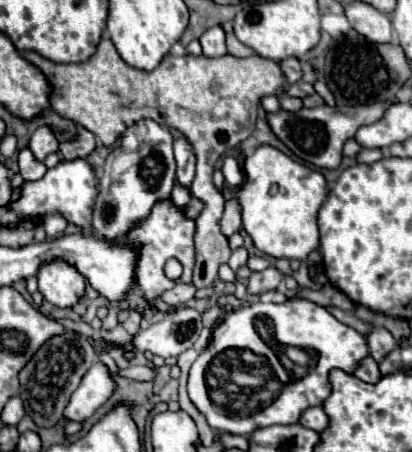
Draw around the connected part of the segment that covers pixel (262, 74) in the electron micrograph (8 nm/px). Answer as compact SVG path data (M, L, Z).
M103 38L97 44L95 54L79 64L51 62L35 52L23 52L23 56L39 68L51 84L51 110L93 132L103 146L113 146L113 142L123 136L123 130L141 118L151 118L161 126L177 128L191 138L191 146L195 146L197 156L197 172L191 182L191 194L205 202L205 208L197 218L197 262L193 284L197 288L211 286L217 278L219 266L231 256L229 242L219 228L225 198L213 184L211 174L219 156L241 144L253 132L261 98L283 92L285 78L279 66L261 56L235 58L225 54L219 58L207 58L167 54L155 70L145 72L125 64L109 38Z

